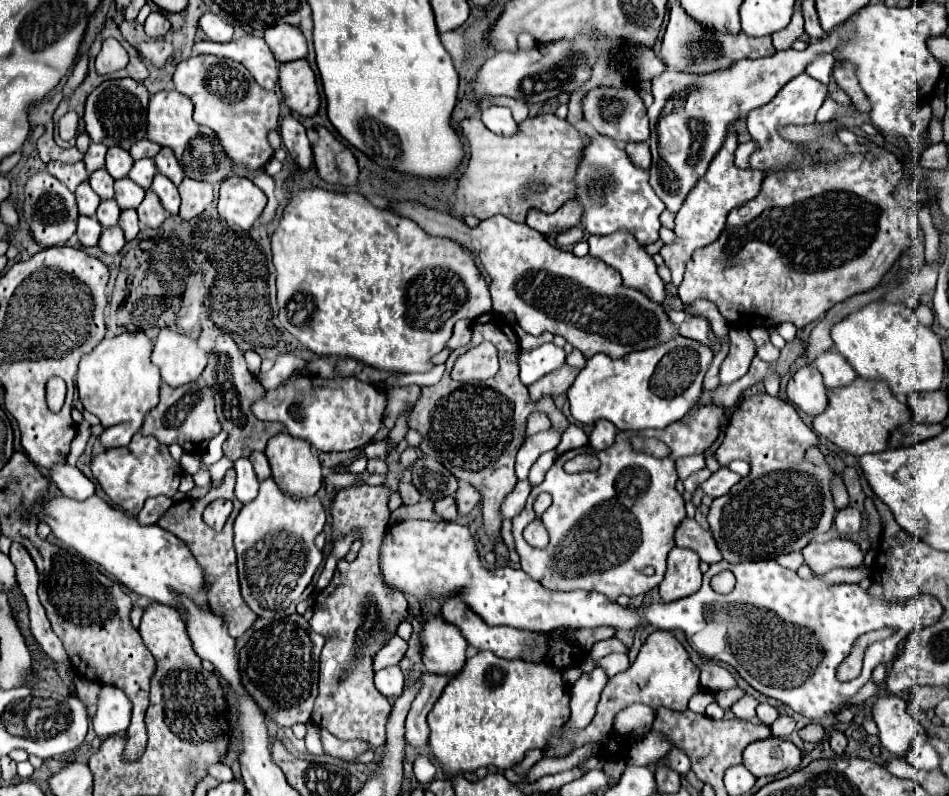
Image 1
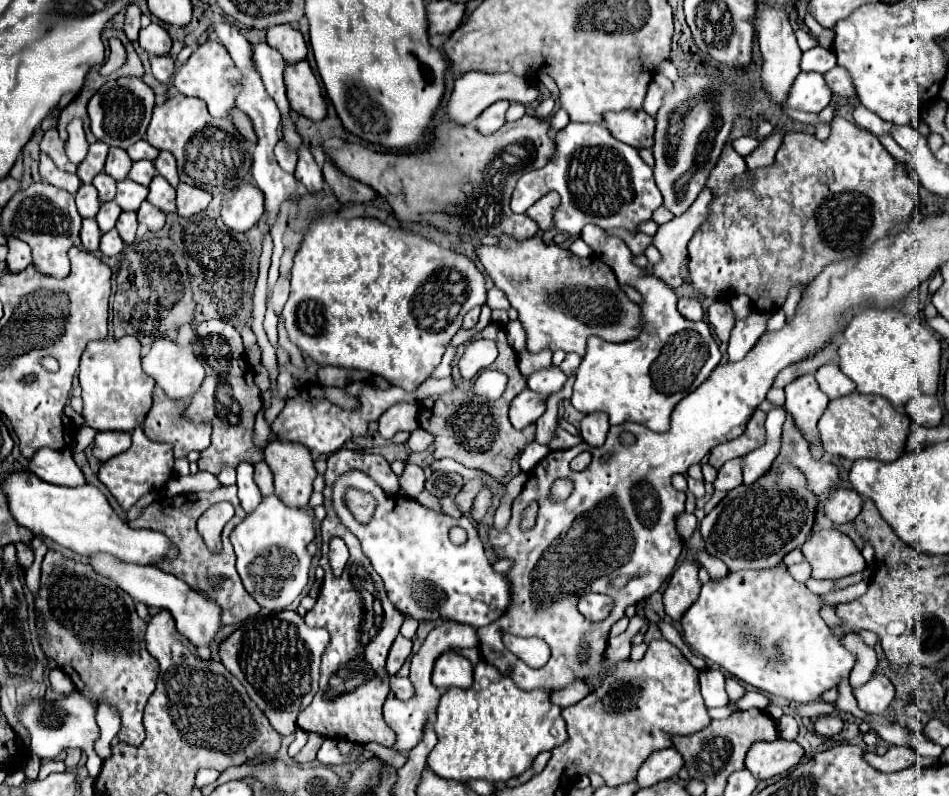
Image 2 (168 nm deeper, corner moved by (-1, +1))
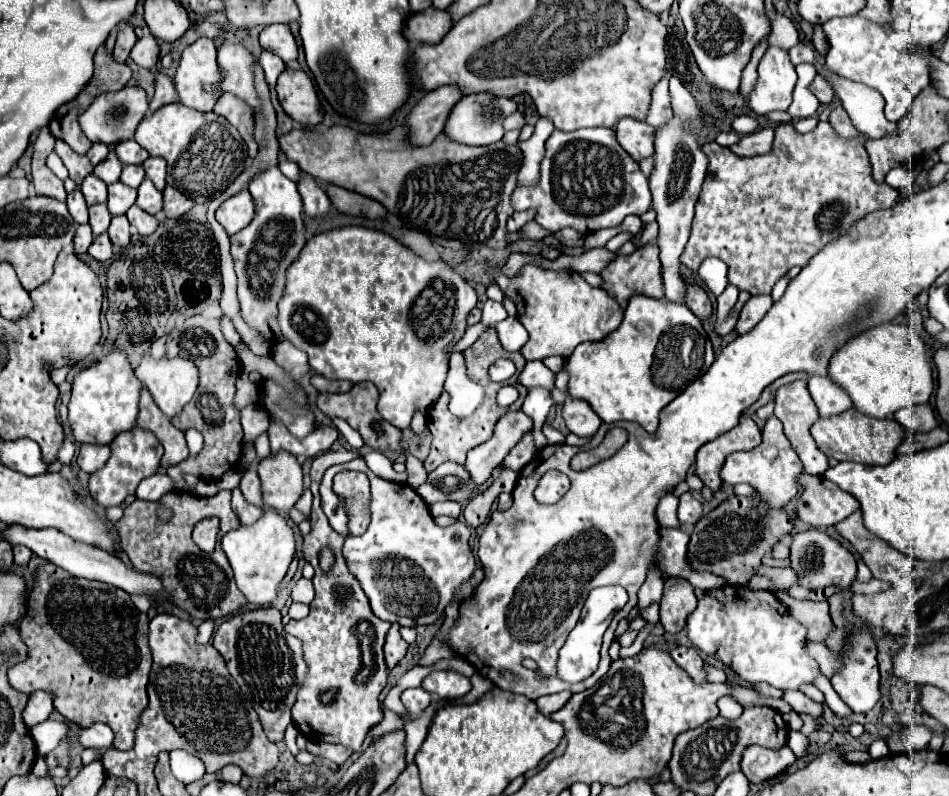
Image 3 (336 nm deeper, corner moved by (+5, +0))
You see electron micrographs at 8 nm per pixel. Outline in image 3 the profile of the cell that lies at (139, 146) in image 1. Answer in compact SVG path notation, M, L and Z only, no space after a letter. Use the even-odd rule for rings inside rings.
M136 140L118 142L114 146L114 152L122 164L142 164L148 158L148 152Z

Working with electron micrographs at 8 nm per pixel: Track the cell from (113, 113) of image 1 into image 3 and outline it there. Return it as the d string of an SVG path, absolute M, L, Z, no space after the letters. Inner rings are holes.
M126 86L118 92L110 92L110 94L102 94L98 96L90 108L80 114L80 126L82 132L92 140L92 142L102 142L102 144L118 144L122 140L130 140L136 132L136 126L140 124L140 120L144 118L148 110L148 98L146 92L138 86Z

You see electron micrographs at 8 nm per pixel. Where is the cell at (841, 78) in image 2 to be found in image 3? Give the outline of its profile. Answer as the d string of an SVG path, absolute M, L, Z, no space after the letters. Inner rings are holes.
M816 76L810 84L810 92L814 92L814 96L822 102L822 104L828 104L832 98L834 98L834 92L830 90L830 84L822 78L822 76Z

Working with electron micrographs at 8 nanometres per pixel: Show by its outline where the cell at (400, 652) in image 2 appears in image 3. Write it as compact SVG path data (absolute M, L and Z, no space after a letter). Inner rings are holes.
M392 624L392 628L388 630L388 636L386 636L386 644L384 644L384 656L386 656L386 664L388 668L394 668L398 660L404 658L406 650L408 650L408 644L402 640L400 636L400 626L398 624Z

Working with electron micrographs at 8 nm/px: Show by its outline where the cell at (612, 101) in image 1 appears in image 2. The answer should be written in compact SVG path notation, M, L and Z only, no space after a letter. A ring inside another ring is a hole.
M606 111L602 125L612 133L612 137L628 143L636 149L654 145L654 119L640 111Z

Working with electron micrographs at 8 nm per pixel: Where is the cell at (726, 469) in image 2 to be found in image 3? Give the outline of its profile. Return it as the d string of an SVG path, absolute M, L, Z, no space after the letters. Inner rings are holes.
M772 416L762 430L762 442L748 450L748 452L734 452L726 458L726 464L722 468L722 480L728 484L740 484L746 482L750 484L758 496L770 504L772 508L782 508L786 506L792 498L796 498L798 494L798 484L796 484L796 476L804 470L802 460L798 458L798 454L794 452L790 440L784 436L782 432L782 422Z

